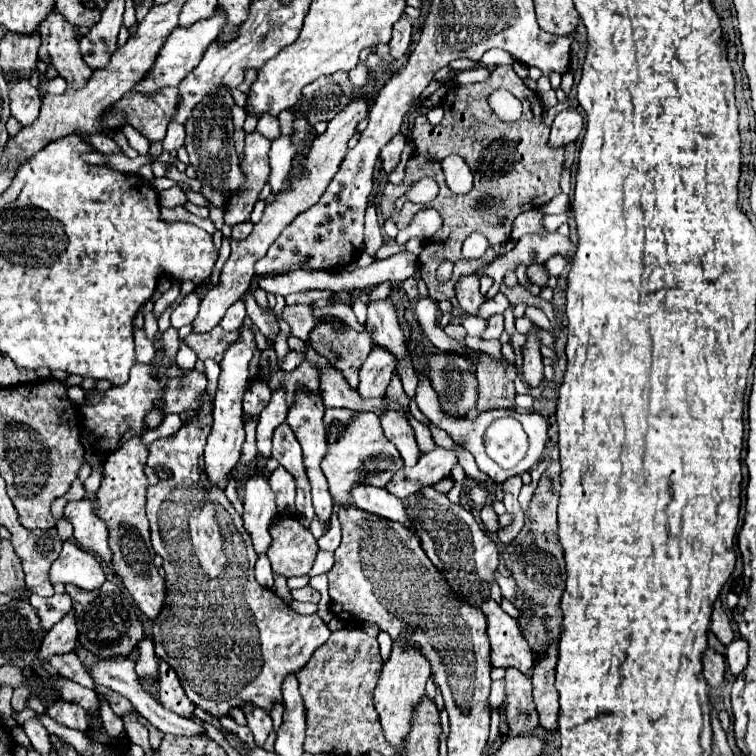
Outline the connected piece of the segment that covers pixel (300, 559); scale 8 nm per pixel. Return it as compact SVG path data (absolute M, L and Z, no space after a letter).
M279 516L271 528L271 538L273 544L267 556L273 574L291 578L309 572L319 548L313 534L303 530L297 516Z

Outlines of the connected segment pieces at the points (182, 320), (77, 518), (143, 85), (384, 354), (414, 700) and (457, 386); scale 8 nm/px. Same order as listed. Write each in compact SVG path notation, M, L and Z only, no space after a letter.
M191 292L187 294L177 306L175 310L171 312L171 326L173 328L181 328L185 324L191 324L199 312L199 294L197 292Z
M91 500L69 502L65 506L65 518L75 528L73 538L77 540L77 544L83 550L93 552L95 556L99 556L101 562L107 564L107 568L119 578L119 574L113 570L113 564L111 564L111 550L107 546L107 526L97 516L95 502L91 502Z
M217 10L213 18L201 20L197 24L193 24L191 28L175 28L171 32L171 36L167 38L165 46L161 48L151 72L141 82L137 82L131 90L137 94L143 94L143 96L153 96L157 90L161 90L165 86L179 86L179 82L199 64L199 60L203 58L203 52L217 38L221 26L223 26L223 14L219 14L219 10Z
M375 346L359 370L361 382L357 392L361 396L383 396L393 372L395 372L395 358L387 350Z
M393 642L391 658L385 662L383 672L379 676L379 684L375 686L375 710L379 712L379 720L383 726L383 734L393 748L403 746L403 738L411 730L411 716L425 694L425 684L429 680L429 664L427 658L419 652L419 648L407 648L403 642Z
M435 354L429 360L431 384L449 416L465 416L477 404L477 378L471 364L459 356Z

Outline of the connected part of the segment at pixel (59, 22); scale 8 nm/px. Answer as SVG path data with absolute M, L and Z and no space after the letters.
M59 12L47 16L39 28L39 58L57 70L57 74L67 82L67 88L83 88L91 78L91 70L81 58L75 30L77 28L67 24Z

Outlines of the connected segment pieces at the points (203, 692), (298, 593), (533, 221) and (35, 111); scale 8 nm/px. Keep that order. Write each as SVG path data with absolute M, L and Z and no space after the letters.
M203 394L203 406L197 410L197 416L193 420L189 420L185 426L181 426L181 430L169 438L161 438L157 442L151 444L149 448L149 458L147 458L147 464L149 466L169 466L173 476L167 480L167 482L159 482L155 486L149 486L147 490L147 518L151 522L151 544L153 544L153 550L163 558L163 568L165 568L165 584L167 584L167 596L165 596L165 604L159 612L159 616L153 620L153 644L155 644L155 654L157 658L165 660L173 670L175 674L179 676L181 680L181 686L185 688L185 694L189 696L189 700L205 710L207 714L215 716L215 718L221 718L221 716L229 716L229 710L231 708L243 708L245 704L253 704L253 706L259 706L263 708L265 712L271 712L275 704L283 704L283 694L281 694L281 686L283 686L283 680L289 676L289 674L295 674L299 672L311 658L311 654L323 646L329 638L329 628L327 624L317 616L301 616L297 612L291 610L291 606L287 606L273 590L269 588L263 588L257 580L255 580L255 574L253 574L253 566L255 566L255 560L257 560L257 554L253 550L253 544L251 544L251 536L245 532L243 528L243 520L241 516L237 514L237 510L231 506L231 502L227 500L227 496L209 484L209 480L205 478L205 462L203 462L203 448L207 444L207 436L211 432L211 400L207 394Z
M305 586L301 590L291 590L291 596L297 602L313 602L315 604L315 590L311 586Z
M533 208L529 212L519 214L515 218L515 228L513 228L511 238L519 240L523 234L549 234L547 230L543 230L541 222L543 222L543 214L539 212L539 208Z
M19 80L11 84L9 96L11 96L11 116L17 118L21 126L31 126L37 120L41 108L41 96L37 88L33 88L27 80Z

